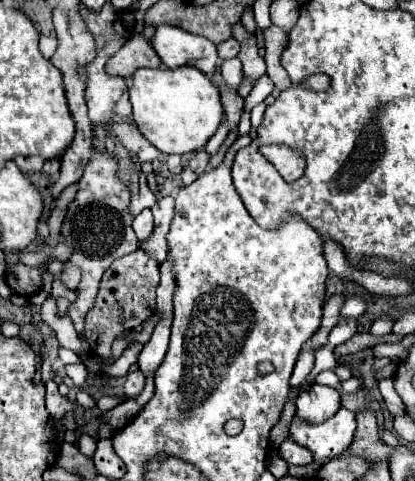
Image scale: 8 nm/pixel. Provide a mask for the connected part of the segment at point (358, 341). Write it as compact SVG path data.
M355 333L347 343L337 345L333 353L335 353L337 359L341 359L341 357L353 355L353 353L357 353L357 351L363 351L363 349L367 349L367 347L375 347L377 343L379 343L379 341L377 341L373 335L369 335L369 333Z

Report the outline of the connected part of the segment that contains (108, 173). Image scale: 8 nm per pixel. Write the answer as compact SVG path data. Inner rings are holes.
M93 149L93 155L79 181L79 193L75 201L69 205L69 211L61 227L65 243L73 247L73 257L69 259L69 263L81 267L83 271L83 279L77 289L79 297L67 309L67 315L73 319L79 337L83 337L83 313L91 307L91 297L97 295L97 285L103 277L103 271L109 269L115 259L137 251L137 235L131 227L133 217L129 215L127 209L131 201L131 193L117 179L115 169L117 169L117 159L109 151L99 153L97 149Z

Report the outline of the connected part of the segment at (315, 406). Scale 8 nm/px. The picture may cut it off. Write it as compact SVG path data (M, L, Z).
M313 383L305 389L305 393L299 395L295 405L296 414L305 421L323 423L337 413L337 409L341 407L341 397L337 389Z

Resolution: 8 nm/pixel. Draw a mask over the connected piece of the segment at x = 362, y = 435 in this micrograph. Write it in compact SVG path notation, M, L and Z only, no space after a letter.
M361 410L356 415L357 428L353 443L349 445L349 451L343 451L343 455L361 455L361 459L369 459L371 463L387 461L391 457L391 447L387 447L379 439L379 429L373 411Z

